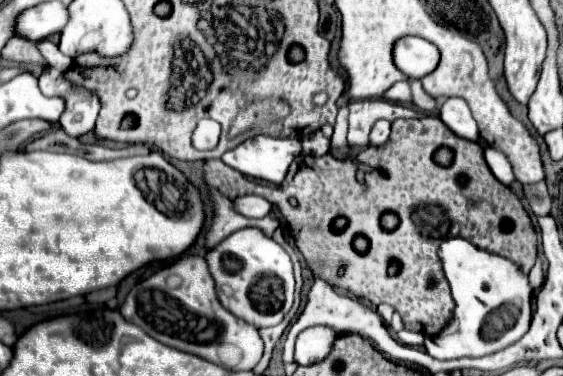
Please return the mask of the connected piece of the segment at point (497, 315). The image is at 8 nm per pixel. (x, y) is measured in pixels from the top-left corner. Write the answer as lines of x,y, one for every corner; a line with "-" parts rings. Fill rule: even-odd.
448,238
440,244
438,256
456,302
452,322
438,334
426,336
424,348
438,360
464,356
486,356
520,340
530,328
532,288
528,278
510,260
476,248
464,238

